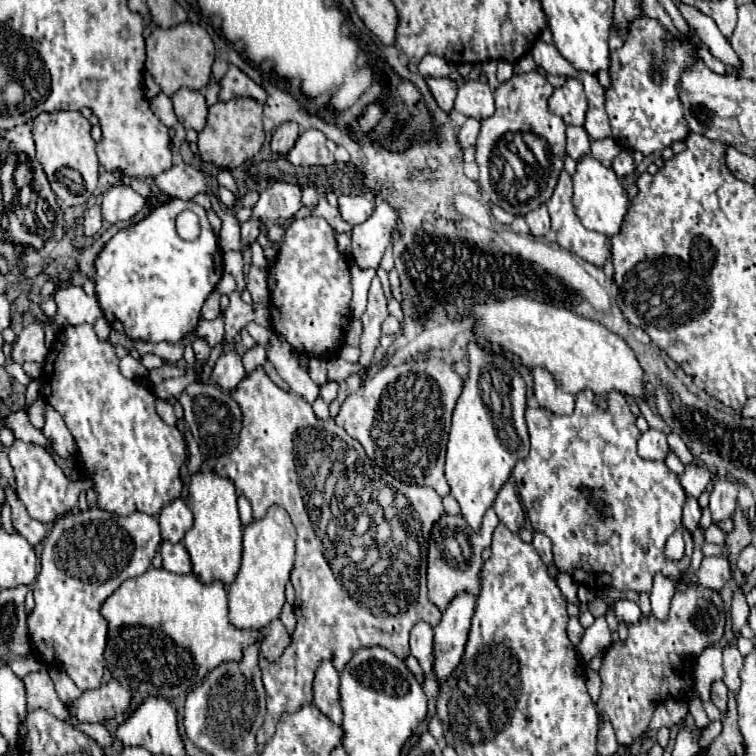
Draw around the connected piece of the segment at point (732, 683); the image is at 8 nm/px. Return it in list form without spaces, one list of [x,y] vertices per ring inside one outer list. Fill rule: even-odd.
[[[729,644],[723,648],[723,666],[725,666],[725,676],[723,682],[731,692],[739,692],[739,672],[743,668],[743,656],[739,654],[735,644]]]

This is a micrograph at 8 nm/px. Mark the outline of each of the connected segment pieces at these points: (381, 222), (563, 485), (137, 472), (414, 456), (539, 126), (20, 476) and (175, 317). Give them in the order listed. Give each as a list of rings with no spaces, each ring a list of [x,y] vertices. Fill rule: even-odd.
[[[387,202],[375,206],[375,212],[351,230],[353,258],[359,268],[377,268],[385,248],[393,242],[395,212]]]
[[[583,390],[575,396],[575,412],[569,416],[547,412],[535,404],[533,396],[527,396],[525,420],[531,436],[531,450],[527,458],[515,464],[513,478],[533,530],[549,536],[553,544],[555,566],[561,572],[571,574],[577,582],[589,588],[611,586],[617,590],[649,592],[655,572],[679,576],[683,568],[689,568],[693,540],[689,530],[681,524],[685,492],[677,474],[673,474],[665,462],[647,462],[639,458],[637,440],[641,432],[637,430],[635,416],[631,414],[629,404],[621,392],[609,392],[607,408],[599,408],[595,394],[591,390]],[[675,530],[681,530],[685,540],[685,554],[679,562],[673,562],[663,554],[665,542]]]
[[[93,324],[65,326],[57,332],[57,340],[43,364],[41,386],[43,396],[63,416],[71,436],[75,438],[77,468],[85,478],[93,480],[93,490],[97,492],[95,506],[99,510],[115,512],[119,516],[145,512],[157,518],[165,504],[179,498],[183,488],[179,472],[187,458],[185,438],[177,426],[169,426],[159,418],[155,412],[157,396],[145,384],[121,374],[115,346],[109,340],[99,340]]]
[[[439,358],[385,364],[367,376],[361,388],[343,402],[335,422],[359,440],[367,456],[399,482],[431,486],[439,496],[447,496],[449,484],[443,474],[445,448],[451,414],[461,390],[463,380],[459,374]]]
[[[537,70],[517,74],[511,80],[499,84],[495,90],[495,114],[481,120],[481,132],[477,138],[477,164],[479,164],[479,184],[485,200],[499,204],[511,214],[527,214],[535,204],[543,204],[551,198],[555,180],[563,170],[565,158],[565,122],[547,110],[547,100],[553,92],[553,86]]]
[[[15,440],[9,448],[9,460],[15,470],[17,498],[25,504],[31,518],[43,524],[53,524],[57,518],[65,516],[77,506],[79,492],[85,490],[85,480],[69,480],[43,446]]]
[[[175,198],[151,210],[145,220],[119,230],[95,258],[95,288],[105,320],[111,324],[113,330],[127,334],[131,340],[143,342],[177,342],[189,332],[193,332],[199,322],[201,306],[211,294],[211,290],[217,286],[221,274],[223,254],[219,248],[219,240],[207,220],[207,212],[195,202]],[[183,210],[193,210],[201,218],[201,236],[195,242],[187,242],[175,232],[175,218]]]

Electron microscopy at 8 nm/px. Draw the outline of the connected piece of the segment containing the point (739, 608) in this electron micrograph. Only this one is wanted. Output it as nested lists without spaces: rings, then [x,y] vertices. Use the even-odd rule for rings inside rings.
[[[739,586],[739,588],[735,590],[733,606],[731,606],[731,620],[733,620],[735,632],[739,632],[741,626],[747,624],[747,616],[749,616],[749,606],[747,606],[747,600],[745,600],[745,592],[743,592],[743,588]]]

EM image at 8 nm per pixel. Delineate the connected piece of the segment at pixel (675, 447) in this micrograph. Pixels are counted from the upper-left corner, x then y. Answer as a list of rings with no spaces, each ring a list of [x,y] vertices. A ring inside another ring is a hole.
[[[669,432],[669,434],[667,434],[667,442],[669,442],[669,448],[671,448],[685,464],[691,464],[691,462],[693,462],[693,456],[691,456],[689,448],[683,444],[683,440],[681,440],[675,432]]]

